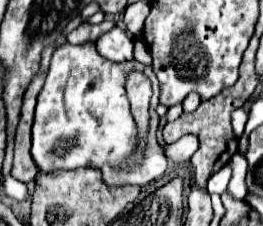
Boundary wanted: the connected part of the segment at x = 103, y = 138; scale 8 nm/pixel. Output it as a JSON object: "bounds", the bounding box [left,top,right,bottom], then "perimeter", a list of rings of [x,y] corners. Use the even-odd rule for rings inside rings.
{"bounds":[33,42,167,186],"perimeter":[[[69,42],[57,48],[51,56],[51,66],[43,84],[43,90],[37,98],[35,108],[35,122],[33,122],[33,160],[41,172],[53,170],[73,170],[81,166],[93,166],[103,172],[103,180],[109,186],[123,186],[123,184],[139,184],[145,186],[155,178],[161,178],[167,170],[167,158],[163,156],[155,132],[159,124],[159,116],[155,106],[159,104],[159,86],[153,68],[143,66],[139,62],[117,64],[105,60],[95,50],[95,44],[79,44],[71,46]],[[129,72],[143,72],[153,84],[153,98],[149,106],[149,144],[143,150],[141,166],[133,170],[125,170],[123,164],[127,158],[137,150],[137,124],[129,108],[129,100],[125,94],[125,78]],[[69,76],[73,76],[71,86]],[[65,92],[69,92],[65,96]],[[67,102],[77,102],[77,108],[67,106]]]}

